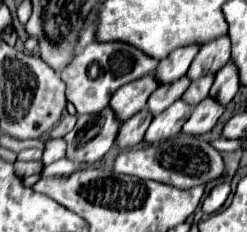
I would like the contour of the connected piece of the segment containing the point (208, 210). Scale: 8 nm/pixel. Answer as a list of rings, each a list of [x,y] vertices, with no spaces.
[[[228,182],[216,184],[216,186],[210,190],[210,194],[204,198],[204,202],[202,202],[204,214],[212,214],[212,212],[220,210],[220,206],[226,202],[228,194],[230,194],[230,184],[228,184]]]

